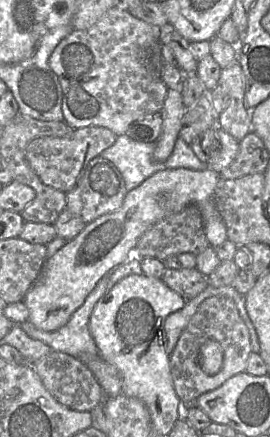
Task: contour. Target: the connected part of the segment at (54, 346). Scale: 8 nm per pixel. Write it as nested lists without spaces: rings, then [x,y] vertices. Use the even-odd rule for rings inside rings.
[[[107,272],[86,297],[84,303],[71,315],[68,322],[56,331],[43,331],[29,321],[20,324],[32,339],[48,345],[51,350],[69,354],[80,360],[82,354],[99,354],[96,343],[89,331],[89,319],[95,304],[108,292],[112,272]]]

